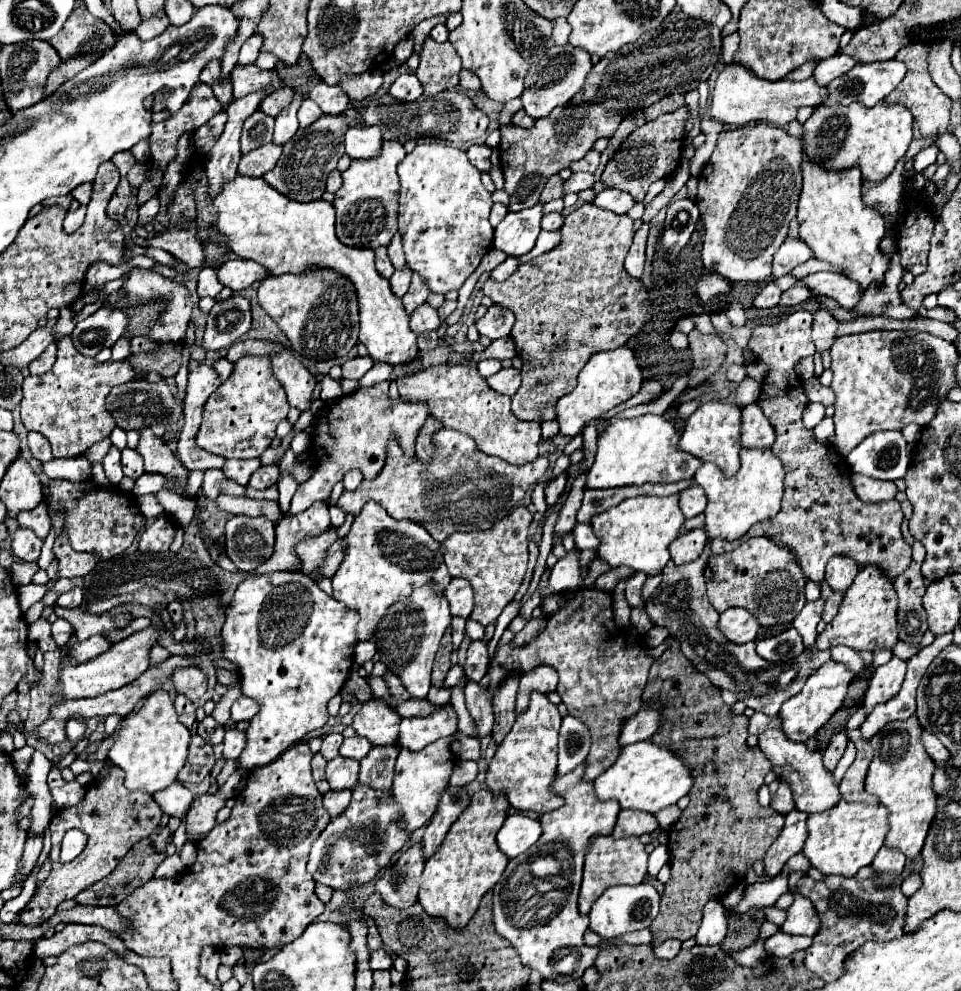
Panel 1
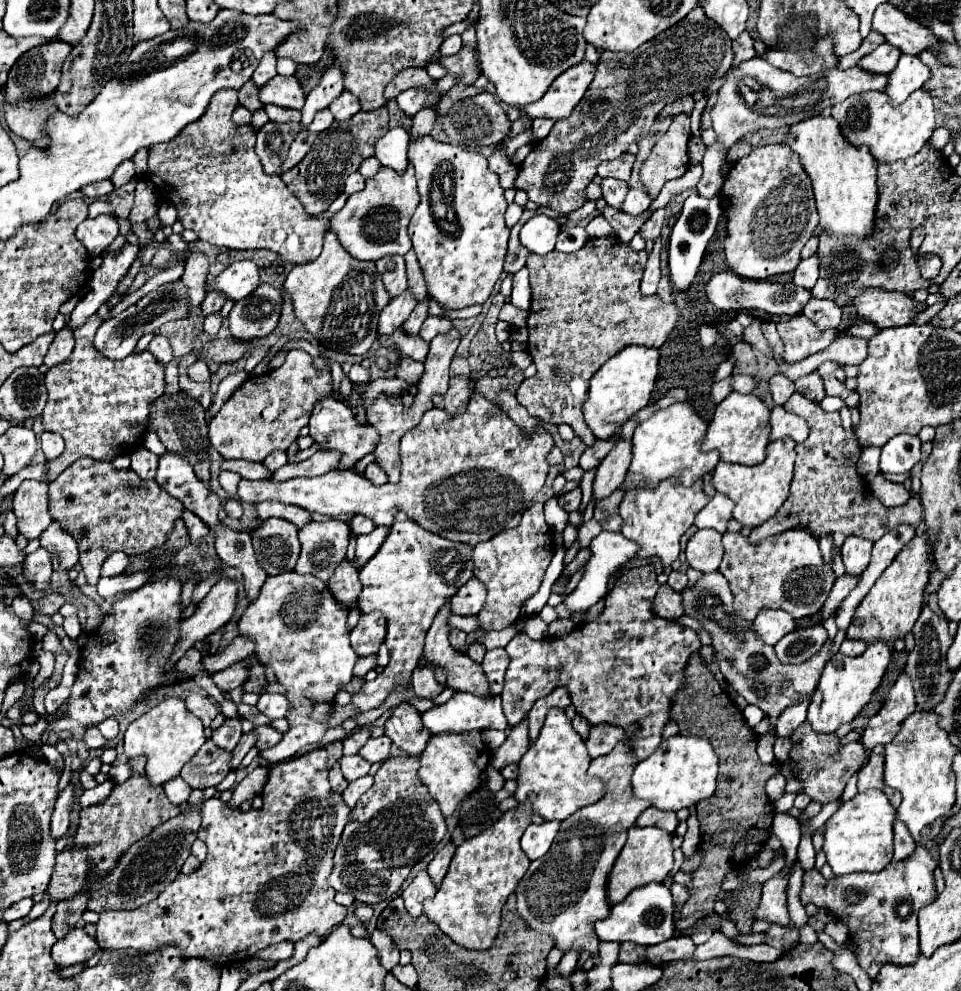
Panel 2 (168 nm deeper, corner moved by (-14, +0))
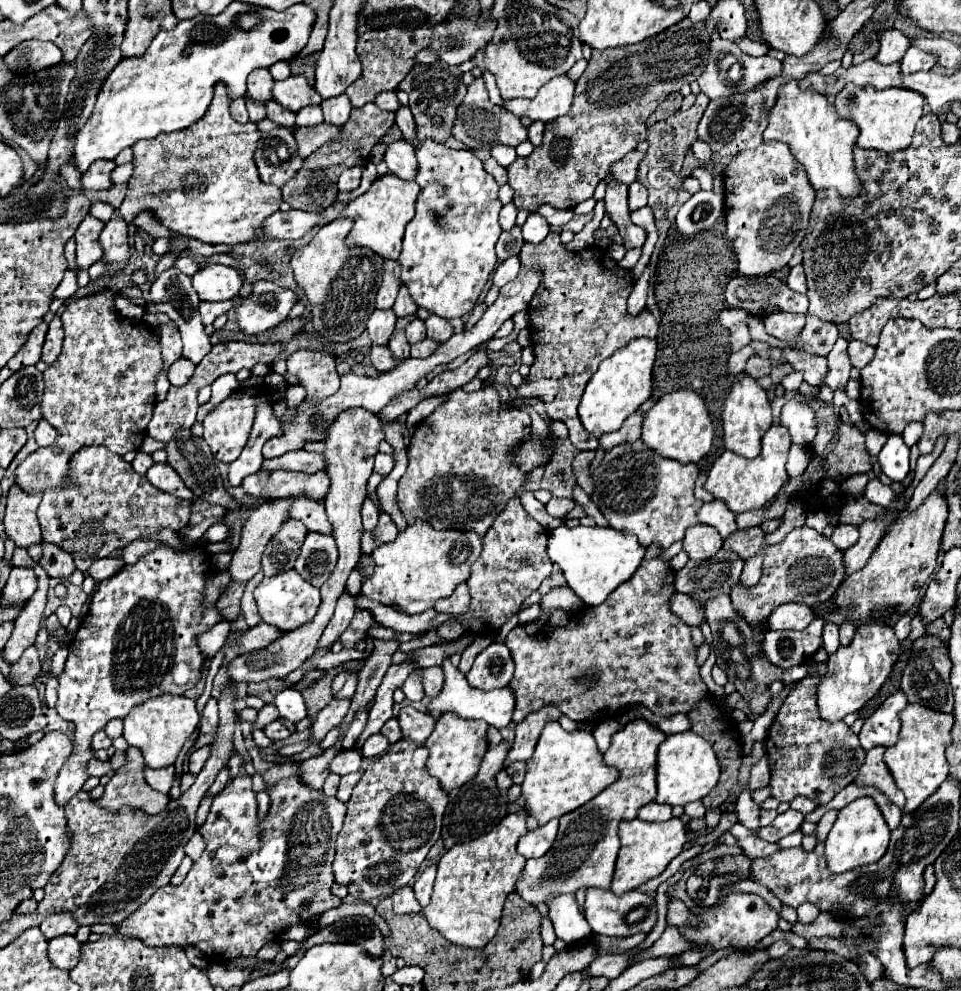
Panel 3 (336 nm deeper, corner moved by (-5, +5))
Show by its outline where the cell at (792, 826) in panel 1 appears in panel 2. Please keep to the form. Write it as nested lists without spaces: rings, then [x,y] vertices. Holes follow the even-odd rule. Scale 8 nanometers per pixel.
[[[776,874],[762,886],[762,898],[754,914],[756,920],[766,920],[770,924],[788,926],[790,916],[786,908],[786,878]]]

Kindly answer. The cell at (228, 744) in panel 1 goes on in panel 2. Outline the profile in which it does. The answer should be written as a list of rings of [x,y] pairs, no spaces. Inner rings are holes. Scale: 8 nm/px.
[[[258,726],[258,728],[256,728],[256,734],[258,734],[256,746],[258,746],[260,750],[266,750],[266,748],[270,748],[270,746],[276,746],[276,744],[282,740],[282,732],[278,732],[278,730],[272,728],[272,726]]]

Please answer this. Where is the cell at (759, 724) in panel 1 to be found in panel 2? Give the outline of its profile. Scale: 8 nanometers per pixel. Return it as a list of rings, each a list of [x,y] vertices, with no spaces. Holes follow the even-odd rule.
[[[806,696],[800,702],[788,706],[788,710],[784,710],[778,716],[778,722],[776,722],[776,734],[778,736],[790,736],[806,720],[806,710],[808,710],[810,700],[812,700],[812,696]]]

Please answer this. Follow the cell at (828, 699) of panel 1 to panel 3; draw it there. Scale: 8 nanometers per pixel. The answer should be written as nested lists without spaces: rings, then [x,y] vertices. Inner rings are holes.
[[[871,621],[857,627],[853,641],[847,647],[839,647],[827,659],[827,673],[817,685],[817,709],[825,721],[841,721],[849,713],[857,713],[885,683],[893,663],[901,653],[899,641],[891,627],[883,621]]]

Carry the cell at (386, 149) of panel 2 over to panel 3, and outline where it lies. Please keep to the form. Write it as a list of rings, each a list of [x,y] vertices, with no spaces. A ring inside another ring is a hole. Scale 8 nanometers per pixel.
[[[395,139],[387,145],[387,151],[383,155],[383,161],[387,163],[389,171],[397,175],[399,179],[415,179],[415,151],[409,141]]]

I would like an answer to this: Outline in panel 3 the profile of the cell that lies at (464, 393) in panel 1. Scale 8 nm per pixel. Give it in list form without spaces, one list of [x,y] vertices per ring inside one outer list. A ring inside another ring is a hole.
[[[379,345],[371,347],[371,363],[377,367],[377,371],[391,371],[399,365],[399,361],[391,355],[389,347],[379,347]]]

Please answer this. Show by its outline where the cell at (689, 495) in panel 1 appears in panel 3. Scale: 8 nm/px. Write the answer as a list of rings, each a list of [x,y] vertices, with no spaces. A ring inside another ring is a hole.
[[[719,499],[703,503],[703,507],[697,513],[697,519],[699,519],[699,523],[715,527],[723,539],[729,537],[733,531],[737,531],[735,513],[731,513],[727,509],[727,505],[723,501],[719,501]]]

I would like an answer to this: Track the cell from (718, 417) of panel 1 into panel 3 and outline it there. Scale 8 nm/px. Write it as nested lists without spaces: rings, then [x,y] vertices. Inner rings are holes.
[[[745,375],[743,379],[735,381],[721,413],[723,421],[723,443],[727,451],[733,451],[741,457],[757,457],[761,453],[761,437],[773,425],[771,421],[771,405],[767,401],[765,389],[761,389],[753,377]]]

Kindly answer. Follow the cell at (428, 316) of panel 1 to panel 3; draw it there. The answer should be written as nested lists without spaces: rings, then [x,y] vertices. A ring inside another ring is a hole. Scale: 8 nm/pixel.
[[[413,319],[413,321],[407,325],[405,333],[407,333],[407,341],[409,341],[409,343],[423,341],[423,339],[425,339],[425,321]]]

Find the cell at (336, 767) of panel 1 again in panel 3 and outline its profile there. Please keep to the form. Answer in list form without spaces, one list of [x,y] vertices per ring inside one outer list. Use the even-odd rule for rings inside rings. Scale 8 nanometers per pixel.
[[[343,749],[329,765],[329,769],[337,775],[347,775],[353,771],[359,771],[361,767],[361,753],[357,749]]]

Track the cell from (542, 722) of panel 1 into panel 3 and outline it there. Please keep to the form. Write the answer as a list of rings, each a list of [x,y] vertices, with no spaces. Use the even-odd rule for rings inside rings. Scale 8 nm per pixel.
[[[549,721],[543,727],[531,761],[527,761],[527,773],[521,783],[521,797],[525,799],[527,811],[545,825],[553,817],[571,813],[573,809],[585,805],[605,787],[609,787],[619,771],[603,765],[601,753],[595,739],[587,731],[565,731],[559,721]]]

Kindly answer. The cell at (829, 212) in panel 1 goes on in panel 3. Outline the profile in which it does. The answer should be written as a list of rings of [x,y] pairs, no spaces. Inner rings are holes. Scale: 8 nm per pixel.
[[[797,81],[781,85],[775,107],[769,113],[769,125],[763,133],[763,141],[783,141],[789,145],[793,157],[803,165],[811,187],[819,191],[835,189],[843,199],[851,199],[861,189],[861,179],[855,169],[853,149],[859,137],[855,123],[839,119],[835,107],[825,95],[799,89]]]

